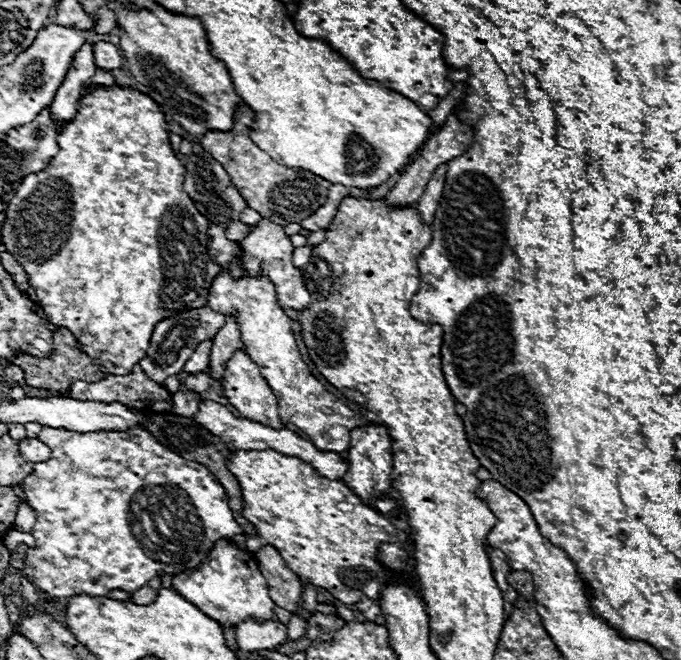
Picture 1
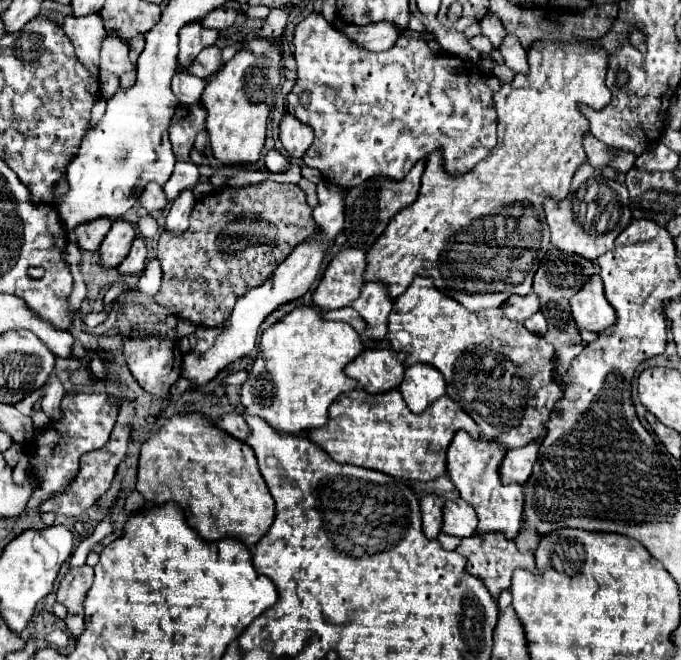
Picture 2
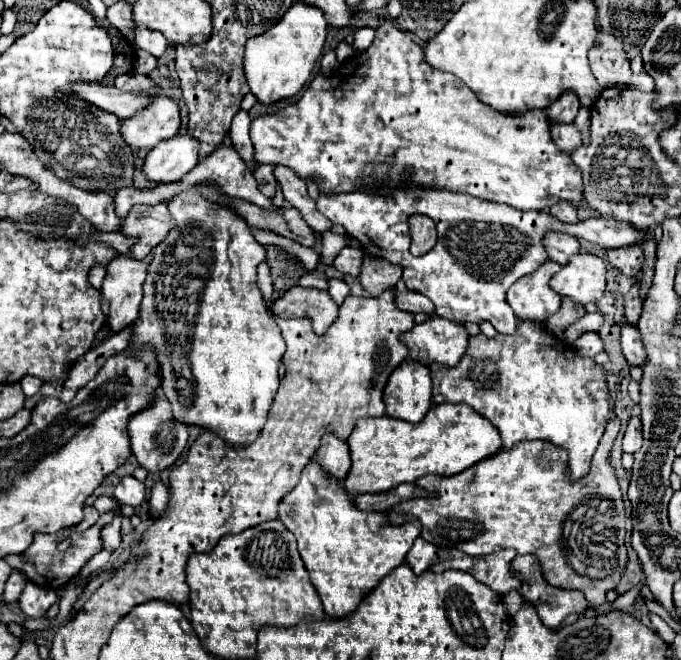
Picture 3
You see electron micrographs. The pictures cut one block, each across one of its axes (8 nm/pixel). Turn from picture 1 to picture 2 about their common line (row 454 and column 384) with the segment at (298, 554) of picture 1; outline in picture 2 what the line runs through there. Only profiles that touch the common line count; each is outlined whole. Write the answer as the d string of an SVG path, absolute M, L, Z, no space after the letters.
M572 42L572 44L548 44L548 46L540 46L536 44L532 50L528 50L528 58L530 58L530 72L528 74L516 74L516 78L510 84L502 84L500 92L494 94L494 106L498 110L498 144L492 148L492 152L488 154L488 158L484 158L482 162L478 162L468 174L464 176L450 176L444 168L442 168L442 156L440 152L432 152L426 160L426 168L422 174L422 188L418 194L418 200L404 208L402 212L398 212L390 222L388 228L384 230L384 234L372 244L372 248L366 252L366 270L364 270L364 282L384 282L384 286L388 288L388 296L390 300L396 300L400 294L406 292L406 288L412 284L414 276L424 276L424 278L438 278L436 288L444 288L444 292L448 292L450 298L454 298L456 302L460 302L462 306L466 306L468 310L476 312L482 308L500 308L504 304L504 300L508 300L508 296L514 294L530 294L532 292L532 278L538 270L538 264L510 264L514 258L518 256L534 256L536 262L540 262L550 246L550 230L548 224L544 220L544 210L542 210L542 196L546 198L554 198L554 200L564 200L570 192L570 180L576 172L576 168L586 160L584 148L582 148L582 138L588 132L588 120L584 120L584 114L578 112L578 104L584 102L590 108L604 108L612 94L604 84L604 76L606 76L606 66L608 66L608 56L604 50L592 50L588 46L584 46L582 42Z

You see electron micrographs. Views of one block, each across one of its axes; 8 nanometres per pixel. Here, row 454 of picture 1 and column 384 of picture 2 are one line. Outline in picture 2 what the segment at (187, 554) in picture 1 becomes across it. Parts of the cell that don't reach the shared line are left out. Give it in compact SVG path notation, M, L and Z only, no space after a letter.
M310 14L296 28L294 48L298 78L286 96L286 112L314 130L314 142L302 162L320 170L326 182L350 190L376 176L402 180L418 160L426 160L426 156L436 150L442 150L446 172L462 176L484 160L496 144L492 90L484 84L480 66L458 56L436 54L422 38L404 34L390 50L366 52L342 32L334 30L322 14Z

